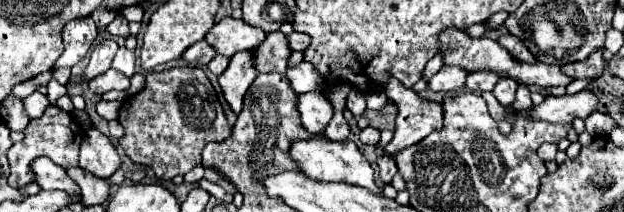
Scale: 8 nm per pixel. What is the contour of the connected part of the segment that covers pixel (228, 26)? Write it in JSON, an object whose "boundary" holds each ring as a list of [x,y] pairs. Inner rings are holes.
{"boundary":[[[233,17],[221,19],[213,27],[213,31],[209,31],[209,35],[205,37],[205,41],[217,53],[221,53],[225,57],[235,55],[237,51],[255,49],[263,39],[265,39],[263,31],[257,31],[255,27],[251,27],[243,19],[233,19]]]}

